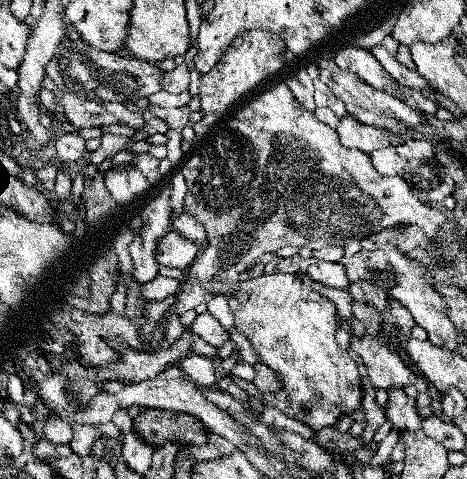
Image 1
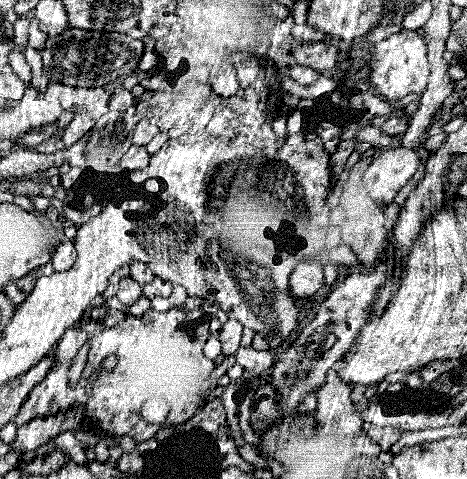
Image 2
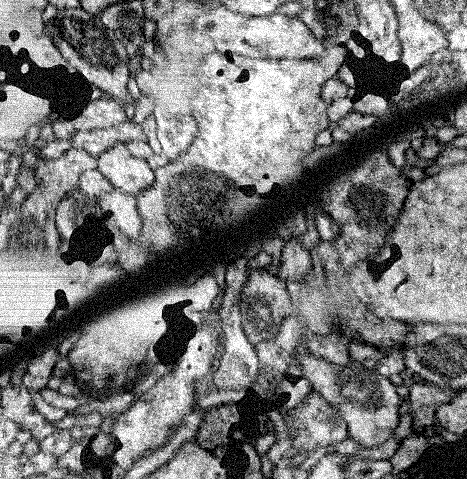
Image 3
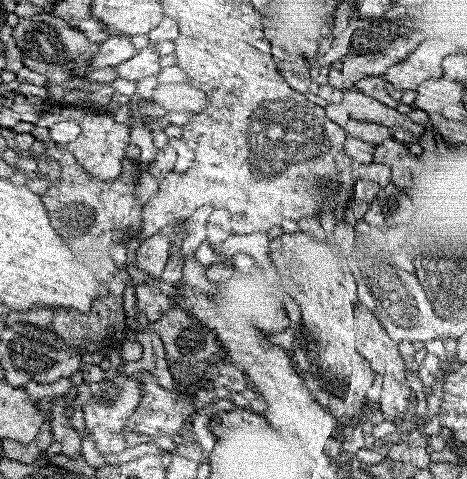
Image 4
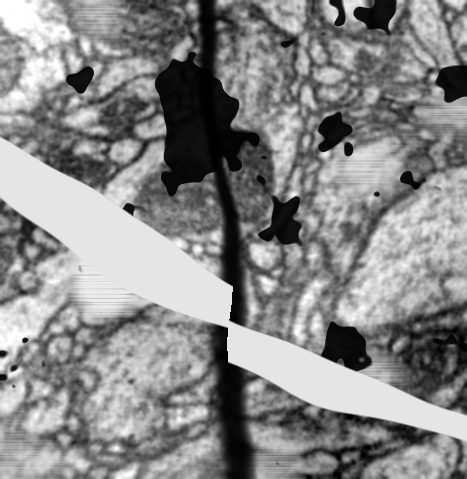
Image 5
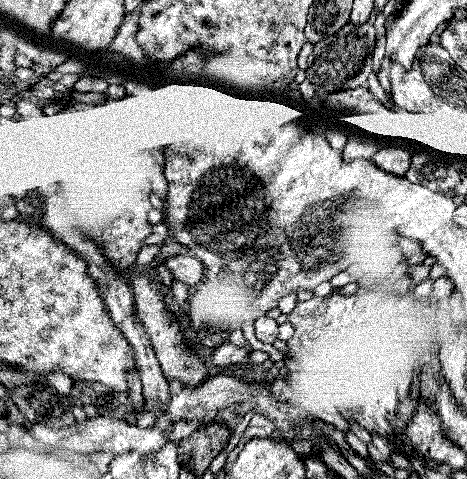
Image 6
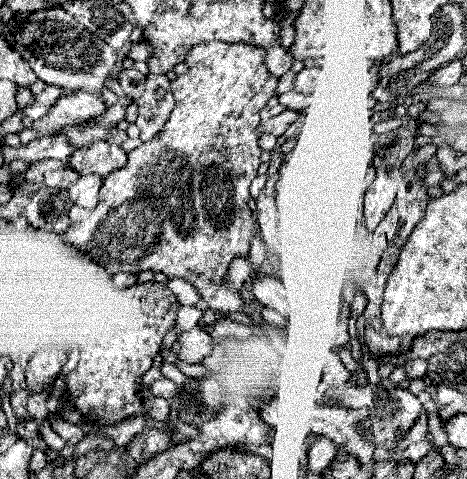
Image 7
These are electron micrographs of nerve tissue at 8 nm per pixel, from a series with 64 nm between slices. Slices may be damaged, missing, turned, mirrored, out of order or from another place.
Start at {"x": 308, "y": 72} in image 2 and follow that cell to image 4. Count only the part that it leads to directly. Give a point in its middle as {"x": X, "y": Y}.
{"x": 113, "y": 52}

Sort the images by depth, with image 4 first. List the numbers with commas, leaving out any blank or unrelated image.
4, 3, 7, 1, 5, 6, 2

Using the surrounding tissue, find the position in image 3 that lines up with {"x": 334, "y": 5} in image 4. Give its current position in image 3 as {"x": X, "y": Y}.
{"x": 122, "y": 50}

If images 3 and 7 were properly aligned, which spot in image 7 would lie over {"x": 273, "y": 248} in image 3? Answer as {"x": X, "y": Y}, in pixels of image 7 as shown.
{"x": 275, "y": 327}

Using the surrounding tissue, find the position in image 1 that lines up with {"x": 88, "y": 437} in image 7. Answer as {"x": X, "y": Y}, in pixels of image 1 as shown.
{"x": 344, "y": 433}

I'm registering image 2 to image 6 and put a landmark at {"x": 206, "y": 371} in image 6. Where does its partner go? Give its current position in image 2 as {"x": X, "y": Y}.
{"x": 284, "y": 376}

